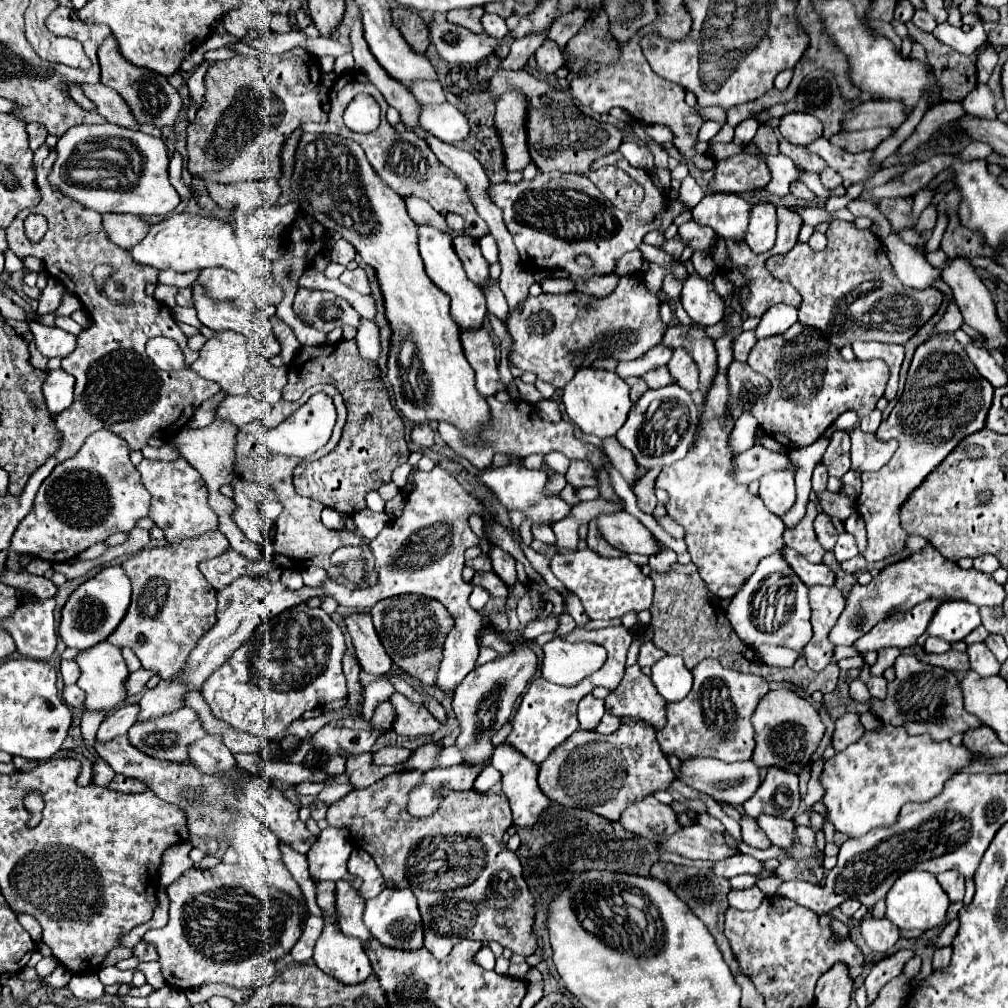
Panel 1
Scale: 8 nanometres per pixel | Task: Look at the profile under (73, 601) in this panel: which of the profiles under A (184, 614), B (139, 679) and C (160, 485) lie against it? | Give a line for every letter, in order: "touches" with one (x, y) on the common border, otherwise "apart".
A: touches (130, 599)
B: apart
C: apart

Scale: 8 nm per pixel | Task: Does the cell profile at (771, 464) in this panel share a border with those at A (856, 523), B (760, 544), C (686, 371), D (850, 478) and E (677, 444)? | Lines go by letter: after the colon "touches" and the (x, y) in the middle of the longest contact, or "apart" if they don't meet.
A: apart
B: touches (733, 473)
C: apart
D: apart
E: apart

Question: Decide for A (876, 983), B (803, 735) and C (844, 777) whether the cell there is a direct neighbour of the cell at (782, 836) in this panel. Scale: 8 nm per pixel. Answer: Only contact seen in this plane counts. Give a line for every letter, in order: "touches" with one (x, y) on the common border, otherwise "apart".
A: apart
B: apart
C: apart

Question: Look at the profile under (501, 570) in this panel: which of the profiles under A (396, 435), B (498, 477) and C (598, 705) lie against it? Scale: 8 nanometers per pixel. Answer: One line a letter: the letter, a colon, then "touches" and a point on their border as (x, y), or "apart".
A: apart
B: apart
C: apart

